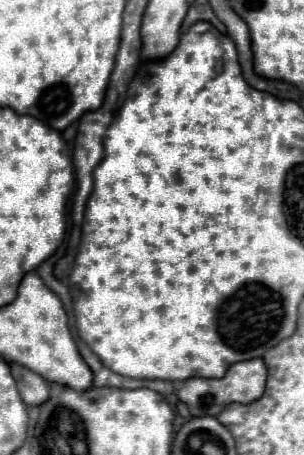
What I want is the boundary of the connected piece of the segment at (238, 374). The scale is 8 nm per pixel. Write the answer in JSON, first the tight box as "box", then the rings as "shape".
{"box":[177,358,267,416],"shape":[[[253,358],[253,360],[233,364],[227,370],[225,378],[221,378],[221,380],[211,380],[211,378],[185,380],[177,390],[177,398],[187,404],[189,412],[193,416],[217,416],[217,414],[221,414],[221,410],[225,410],[225,406],[229,406],[233,402],[249,404],[249,402],[255,402],[257,398],[261,398],[261,394],[265,390],[265,378],[267,378],[267,368],[265,368],[263,360]]]}

